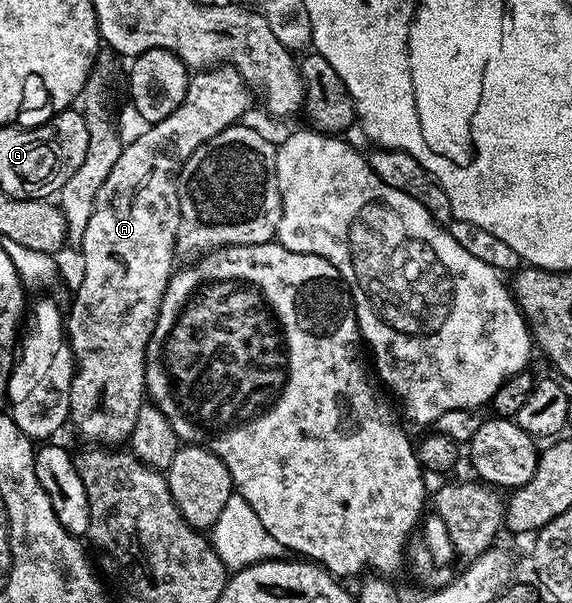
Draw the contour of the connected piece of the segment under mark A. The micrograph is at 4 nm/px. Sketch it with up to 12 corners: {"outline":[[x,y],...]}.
{"outline":[[217,66],[125,143],[66,312],[71,427],[127,441],[174,271],[178,174],[241,123]]}

